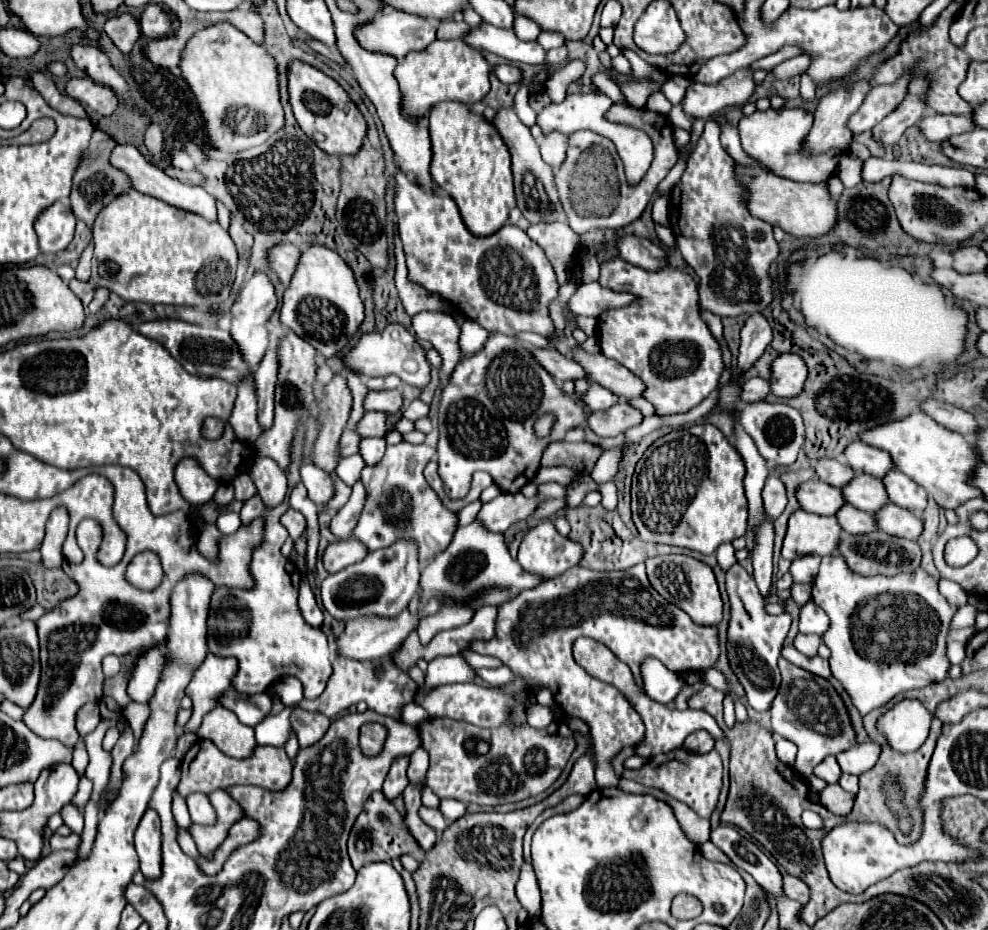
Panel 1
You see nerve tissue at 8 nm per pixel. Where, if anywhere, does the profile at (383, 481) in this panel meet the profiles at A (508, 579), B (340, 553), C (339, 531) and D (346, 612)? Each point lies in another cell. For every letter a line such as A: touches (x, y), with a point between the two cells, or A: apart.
A: touches (443, 549)
B: touches (362, 542)
C: touches (362, 506)
D: touches (397, 541)

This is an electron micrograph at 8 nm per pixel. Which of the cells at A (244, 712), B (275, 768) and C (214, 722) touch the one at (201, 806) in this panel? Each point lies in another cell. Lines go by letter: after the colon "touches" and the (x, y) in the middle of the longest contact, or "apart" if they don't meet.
A: apart
B: touches (197, 791)
C: apart

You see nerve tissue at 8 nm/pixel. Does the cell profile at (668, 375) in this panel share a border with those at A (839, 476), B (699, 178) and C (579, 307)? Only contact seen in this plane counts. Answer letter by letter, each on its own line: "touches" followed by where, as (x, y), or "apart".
A: apart
B: touches (697, 297)
C: touches (616, 291)

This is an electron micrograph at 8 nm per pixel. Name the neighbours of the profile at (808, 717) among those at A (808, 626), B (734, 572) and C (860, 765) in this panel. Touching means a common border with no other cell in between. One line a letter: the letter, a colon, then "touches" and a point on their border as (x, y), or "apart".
A: apart
B: touches (780, 683)
C: touches (846, 750)

